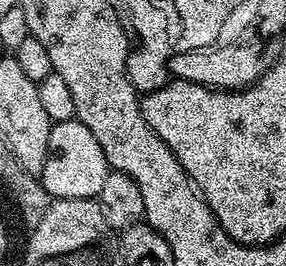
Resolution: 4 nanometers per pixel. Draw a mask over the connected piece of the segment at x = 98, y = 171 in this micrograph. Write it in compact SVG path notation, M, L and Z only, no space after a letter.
M76 118L52 123L50 148L46 148L46 168L39 174L41 185L49 199L94 198L99 199L102 184L105 183L110 167L98 140L94 140L90 128Z

